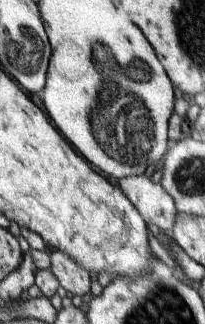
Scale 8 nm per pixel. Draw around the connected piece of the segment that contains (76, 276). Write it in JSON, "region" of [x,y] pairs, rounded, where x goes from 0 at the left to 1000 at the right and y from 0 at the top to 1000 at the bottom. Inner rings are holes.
{"region":[[[293,769],[244,787],[244,836],[278,852],[283,873],[351,910],[390,910],[420,926],[439,917],[444,873],[439,846],[410,824],[390,824],[341,787],[302,781]]]}

